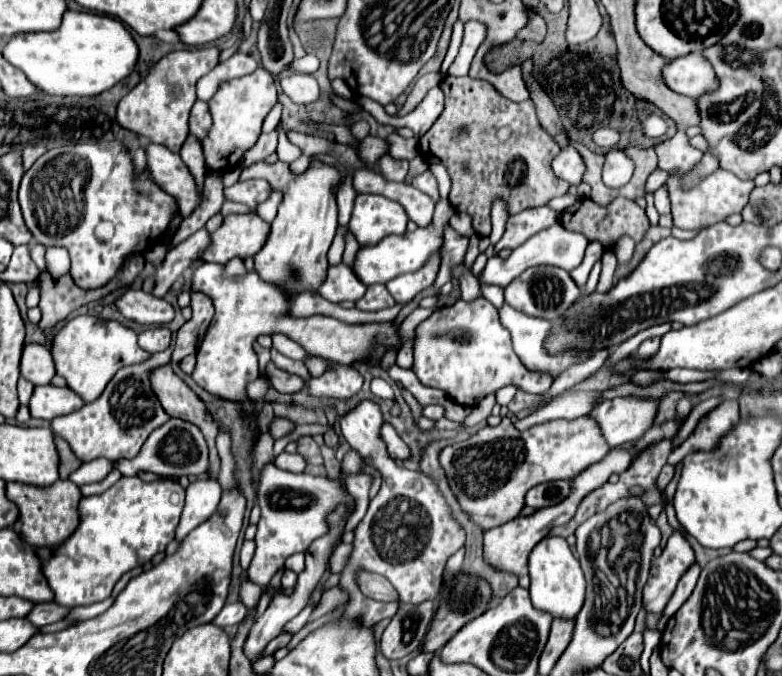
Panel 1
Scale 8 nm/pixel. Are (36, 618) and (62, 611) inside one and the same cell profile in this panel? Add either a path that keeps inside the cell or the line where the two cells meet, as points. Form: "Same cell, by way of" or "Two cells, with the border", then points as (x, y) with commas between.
Same cell, by way of (49, 614)

